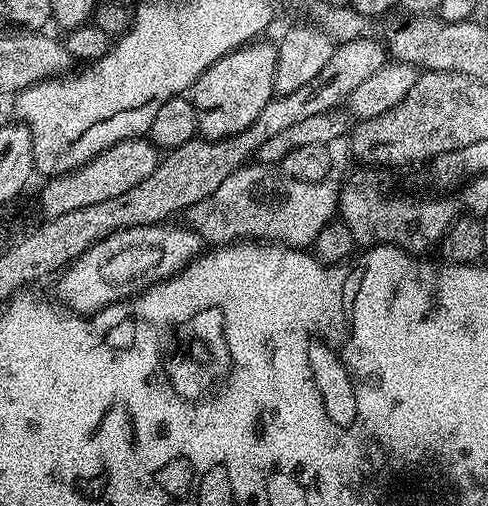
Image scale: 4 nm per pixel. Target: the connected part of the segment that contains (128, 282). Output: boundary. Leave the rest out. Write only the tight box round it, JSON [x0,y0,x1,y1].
[57,223,204,315]

